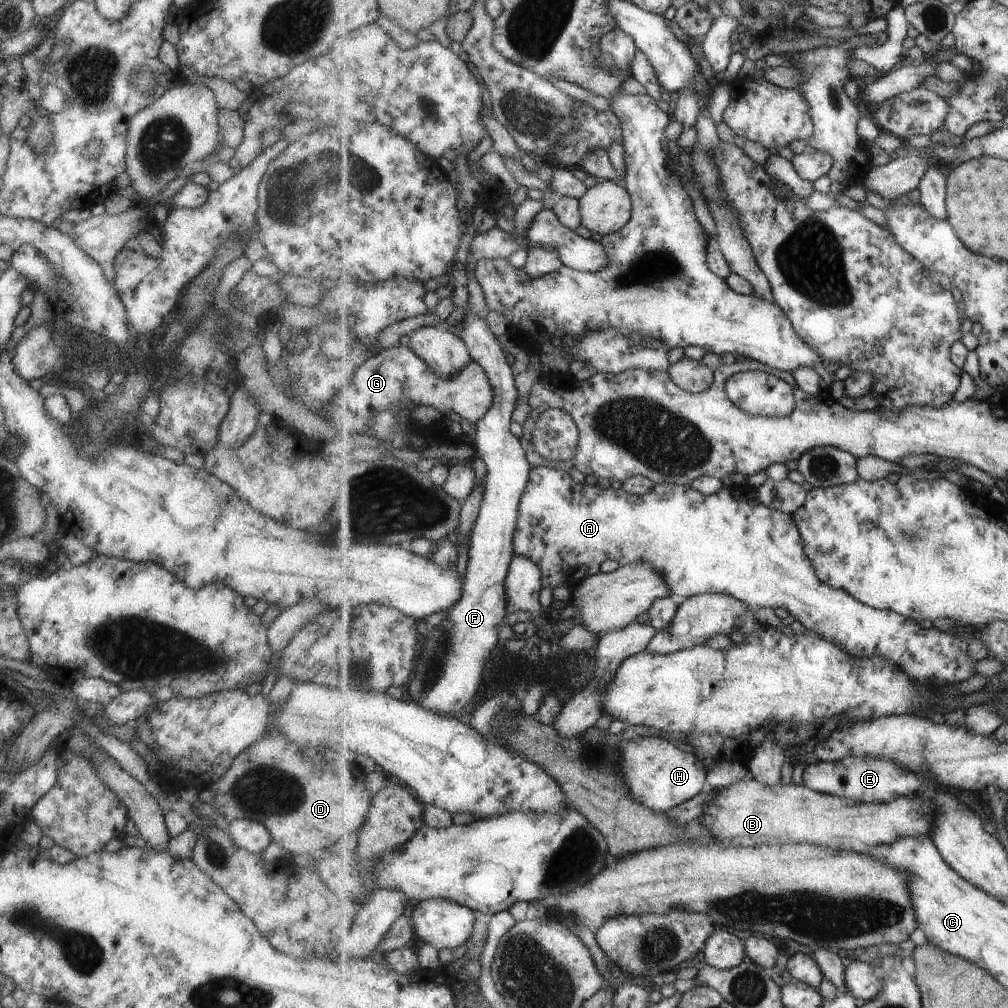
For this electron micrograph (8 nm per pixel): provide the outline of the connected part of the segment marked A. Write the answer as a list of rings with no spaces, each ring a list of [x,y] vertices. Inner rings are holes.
[[[551,464],[532,467],[530,484],[527,485],[521,497],[520,515],[514,534],[514,554],[517,557],[530,558],[535,562],[541,569],[543,586],[548,587],[550,590],[559,588],[559,586],[575,586],[579,580],[597,574],[599,570],[601,570],[601,564],[603,564],[607,558],[616,560],[619,565],[648,562],[665,577],[665,580],[670,586],[670,592],[679,600],[705,593],[721,593],[742,600],[752,609],[758,607],[771,607],[772,609],[783,608],[787,610],[789,615],[793,616],[795,620],[803,624],[806,630],[819,632],[821,636],[838,644],[854,657],[869,658],[877,655],[888,658],[889,661],[897,663],[898,666],[906,671],[910,677],[913,677],[915,681],[928,688],[930,686],[937,686],[937,688],[939,688],[939,686],[943,687],[946,684],[954,685],[958,682],[963,682],[963,680],[969,680],[971,676],[978,674],[977,670],[975,670],[975,668],[977,668],[977,661],[969,656],[967,650],[969,650],[970,642],[965,637],[960,637],[955,632],[941,632],[939,628],[933,626],[926,627],[923,623],[907,618],[894,610],[876,609],[875,607],[863,604],[849,591],[829,586],[826,582],[823,582],[815,570],[814,563],[807,556],[806,550],[804,549],[803,537],[794,516],[784,513],[783,511],[771,510],[771,507],[765,506],[760,500],[757,500],[757,488],[753,488],[753,486],[737,486],[737,488],[723,487],[719,492],[706,495],[705,493],[696,491],[691,486],[683,486],[675,483],[659,483],[646,495],[634,495],[623,488],[602,488],[596,484],[590,487],[589,484],[586,483],[580,484],[573,482],[573,478],[569,476],[567,471],[557,470],[553,468]]]

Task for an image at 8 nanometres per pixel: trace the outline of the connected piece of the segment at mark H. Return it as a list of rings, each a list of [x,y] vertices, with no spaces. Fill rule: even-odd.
[[[666,735],[661,736],[638,736],[622,744],[622,776],[625,782],[630,786],[630,791],[634,799],[641,804],[648,806],[657,812],[667,813],[670,808],[675,808],[679,804],[687,802],[697,796],[707,787],[707,771],[702,758],[695,753],[684,752],[681,748],[677,748]]]

